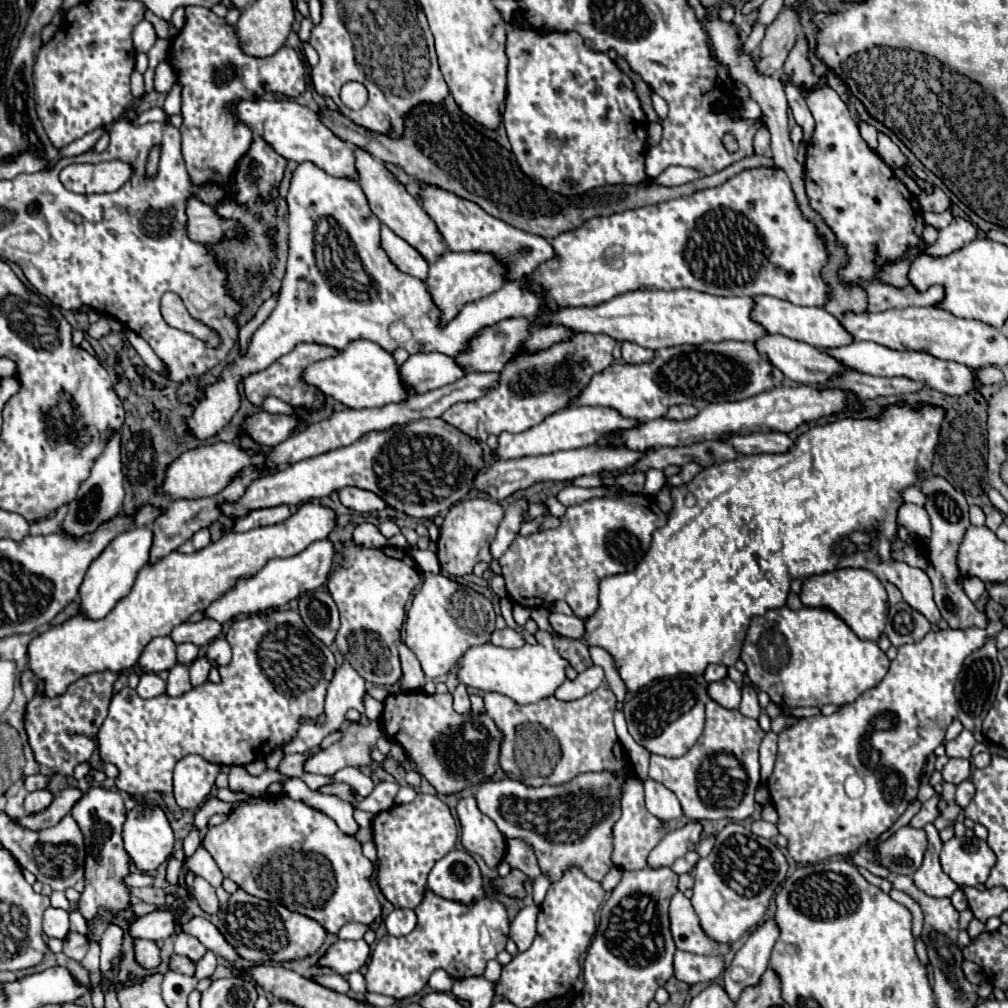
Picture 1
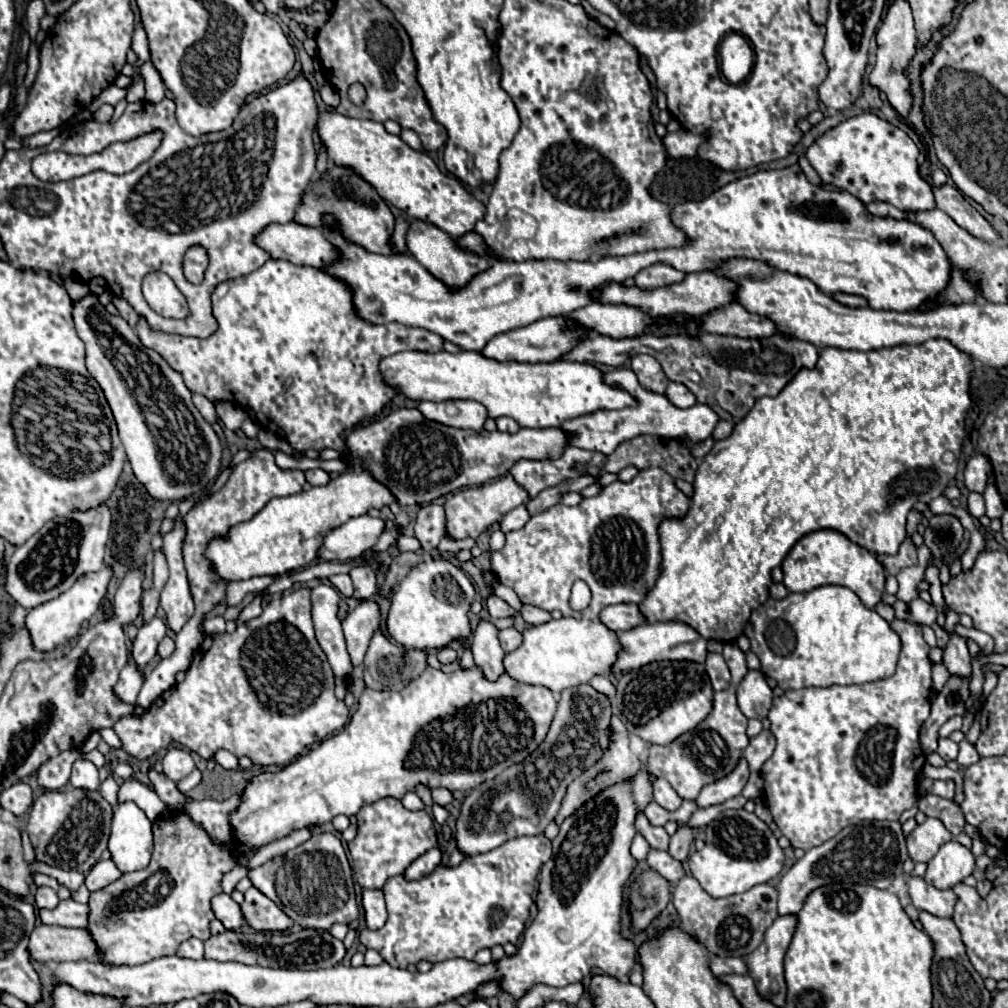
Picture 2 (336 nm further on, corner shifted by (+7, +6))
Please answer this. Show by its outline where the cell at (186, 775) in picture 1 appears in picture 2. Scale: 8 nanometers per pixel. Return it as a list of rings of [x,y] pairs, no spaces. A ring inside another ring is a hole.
[[[170,748],[162,760],[162,766],[164,766],[164,774],[176,784],[196,768],[192,756],[180,748]]]

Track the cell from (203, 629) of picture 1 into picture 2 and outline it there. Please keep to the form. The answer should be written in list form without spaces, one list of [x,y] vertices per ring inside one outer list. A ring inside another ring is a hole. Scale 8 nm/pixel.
[[[152,618],[138,630],[138,636],[132,646],[132,658],[138,666],[146,666],[154,658],[160,640],[166,636],[166,630],[168,626],[160,618]]]

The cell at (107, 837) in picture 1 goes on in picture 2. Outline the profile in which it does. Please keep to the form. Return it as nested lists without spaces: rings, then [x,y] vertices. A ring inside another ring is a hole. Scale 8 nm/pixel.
[[[76,760],[72,768],[72,786],[80,790],[100,790],[98,768],[88,760]]]

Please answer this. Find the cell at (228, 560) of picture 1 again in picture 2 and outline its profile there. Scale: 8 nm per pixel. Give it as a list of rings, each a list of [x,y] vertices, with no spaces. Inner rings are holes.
[[[352,468],[352,470],[346,470],[344,474],[340,474],[338,478],[332,478],[330,484],[326,484],[326,486],[312,486],[308,492],[298,492],[292,496],[282,496],[282,498],[270,500],[270,504],[266,504],[266,508],[262,508],[262,512],[258,512],[252,520],[232,526],[226,532],[226,536],[214,536],[208,542],[204,556],[212,564],[212,572],[224,582],[248,580],[254,576],[282,576],[290,570],[300,570],[300,568],[308,566],[316,558],[322,538],[330,530],[342,526],[350,518],[366,514],[370,508],[380,510],[382,506],[390,506],[392,502],[394,502],[394,498],[390,496],[390,492],[386,492],[386,488],[382,488],[382,484],[378,484],[376,480],[370,480],[370,476],[366,476],[366,472],[362,472],[362,468]]]

